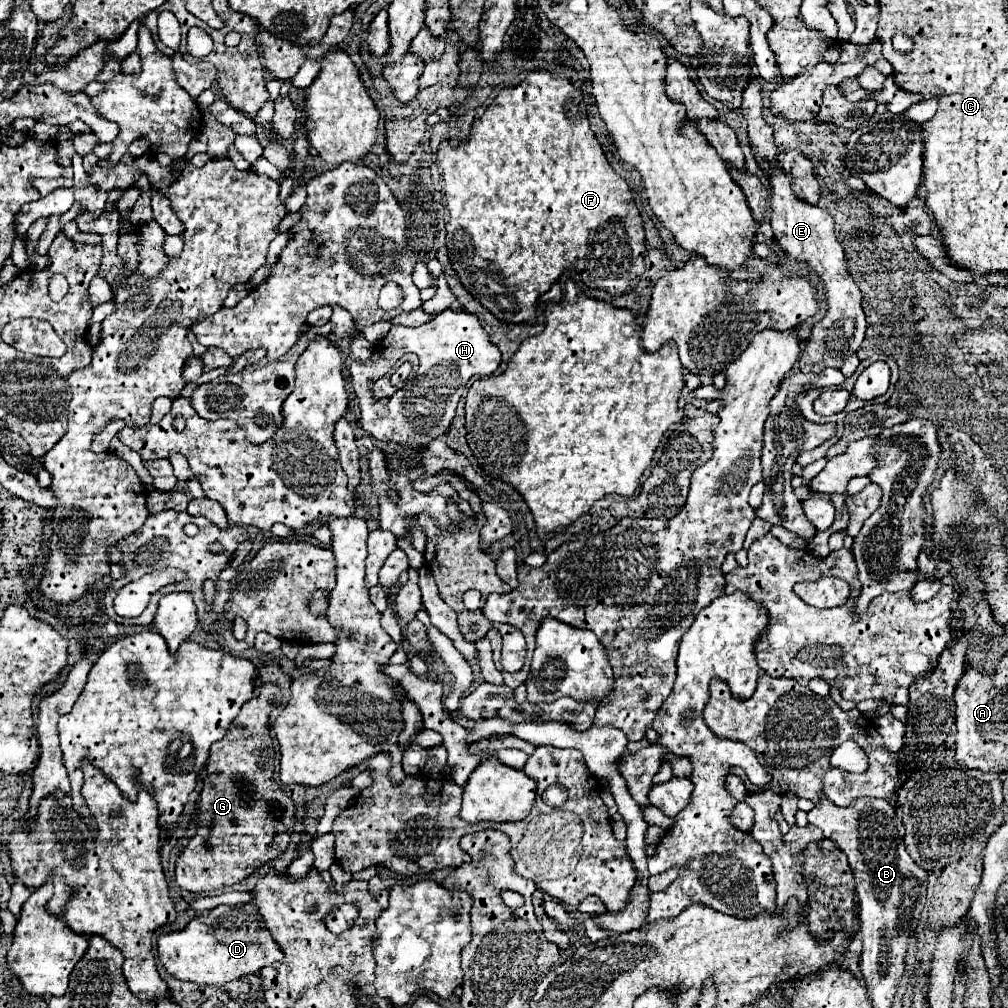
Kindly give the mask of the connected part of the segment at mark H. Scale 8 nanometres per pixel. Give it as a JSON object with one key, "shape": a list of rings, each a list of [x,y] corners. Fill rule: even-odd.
{"shape":[[[446,310],[418,328],[392,326],[372,348],[372,356],[366,362],[354,360],[350,364],[350,378],[360,408],[360,428],[380,442],[400,444],[406,452],[422,452],[432,440],[448,432],[468,380],[496,372],[500,356],[500,350],[488,340],[486,330],[480,326],[478,316],[464,310]],[[406,352],[414,352],[420,360],[416,382],[400,386],[392,398],[374,402],[366,382],[382,378]]]}

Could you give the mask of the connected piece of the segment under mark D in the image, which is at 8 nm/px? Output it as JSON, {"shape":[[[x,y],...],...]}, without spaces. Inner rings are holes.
{"shape":[[[252,904],[218,906],[208,914],[196,916],[184,930],[160,934],[158,956],[168,974],[196,984],[226,984],[260,968],[282,962],[282,950],[270,936],[264,918]]]}

